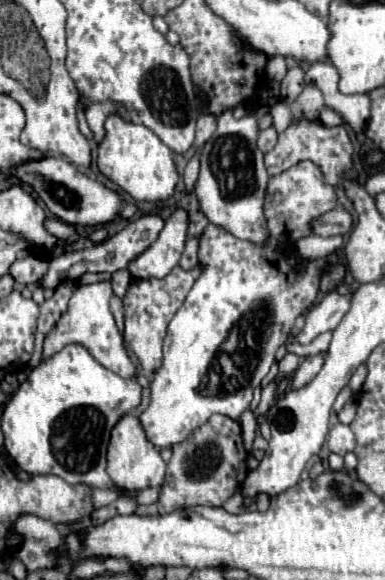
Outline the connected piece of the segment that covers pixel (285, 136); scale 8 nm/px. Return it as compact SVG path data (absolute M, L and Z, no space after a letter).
M301 118L297 122L291 122L285 128L285 132L279 134L277 146L269 154L265 154L265 168L267 168L269 176L277 176L303 160L311 160L321 170L323 182L329 186L337 186L345 178L345 172L349 172L353 168L353 164L355 164L353 158L355 158L355 148L353 148L353 142L351 142L345 126L329 128L321 120Z

